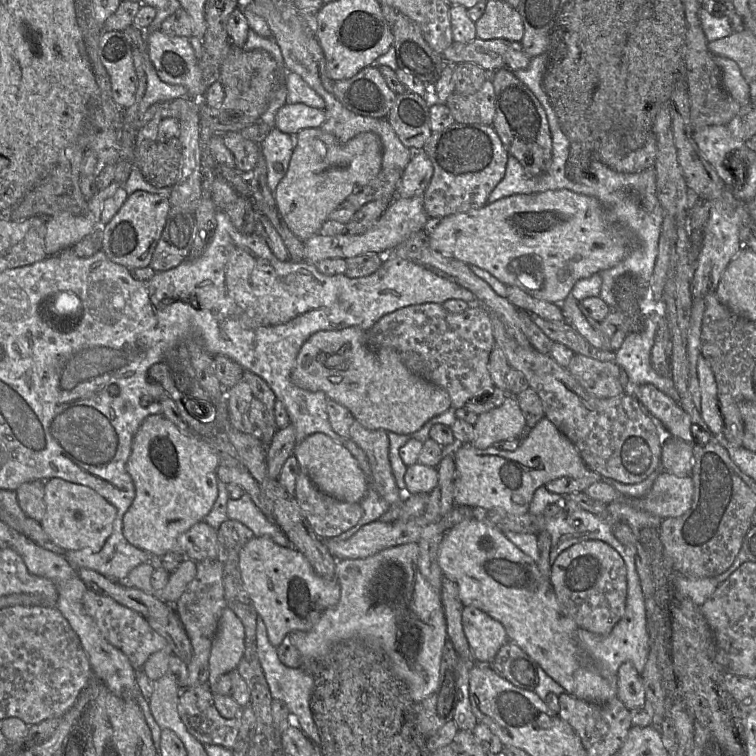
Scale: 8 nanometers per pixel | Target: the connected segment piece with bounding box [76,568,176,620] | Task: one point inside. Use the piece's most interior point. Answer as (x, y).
(148, 606)

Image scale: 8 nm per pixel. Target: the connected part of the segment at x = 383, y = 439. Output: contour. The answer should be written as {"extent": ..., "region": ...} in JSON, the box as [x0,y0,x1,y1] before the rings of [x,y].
{"extent":[350,420,401,506],"region":[[[355,420],[350,427],[350,439],[364,451],[368,458],[371,483],[376,492],[389,506],[400,502],[401,490],[396,484],[389,461],[387,431],[367,429]]]}

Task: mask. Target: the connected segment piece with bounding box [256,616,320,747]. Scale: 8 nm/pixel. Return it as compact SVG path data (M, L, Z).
M259 616L257 617L256 635L259 661L273 699L279 699L286 704L290 712L291 726L299 728L315 746L319 747L320 737L310 709L310 699L314 687L312 676L302 666L290 668L281 663L276 648L269 641L265 624Z

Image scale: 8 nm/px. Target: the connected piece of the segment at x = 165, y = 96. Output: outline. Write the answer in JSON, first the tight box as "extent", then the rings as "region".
{"extent":[139,57,188,113],"region":[[[143,57],[142,67],[147,77],[147,86],[139,104],[140,113],[144,113],[154,103],[188,96],[185,87],[163,82],[149,57]]]}

